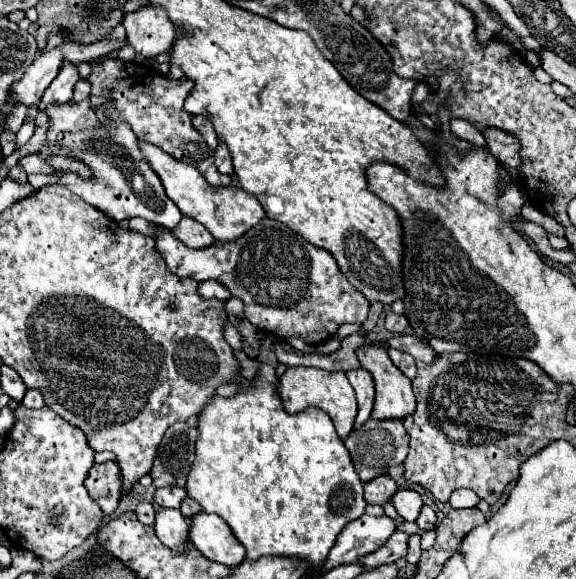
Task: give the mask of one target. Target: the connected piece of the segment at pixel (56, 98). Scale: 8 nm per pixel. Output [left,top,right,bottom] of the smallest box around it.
[39,60,81,110]

